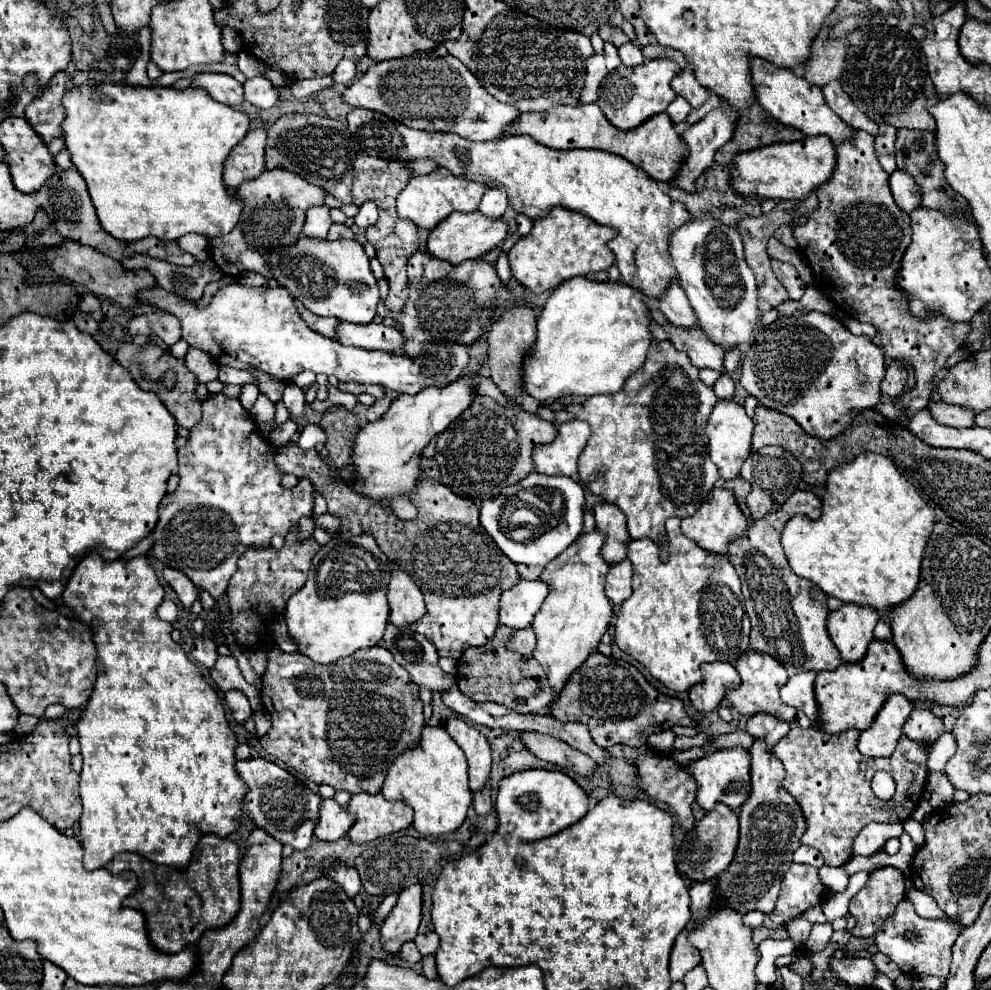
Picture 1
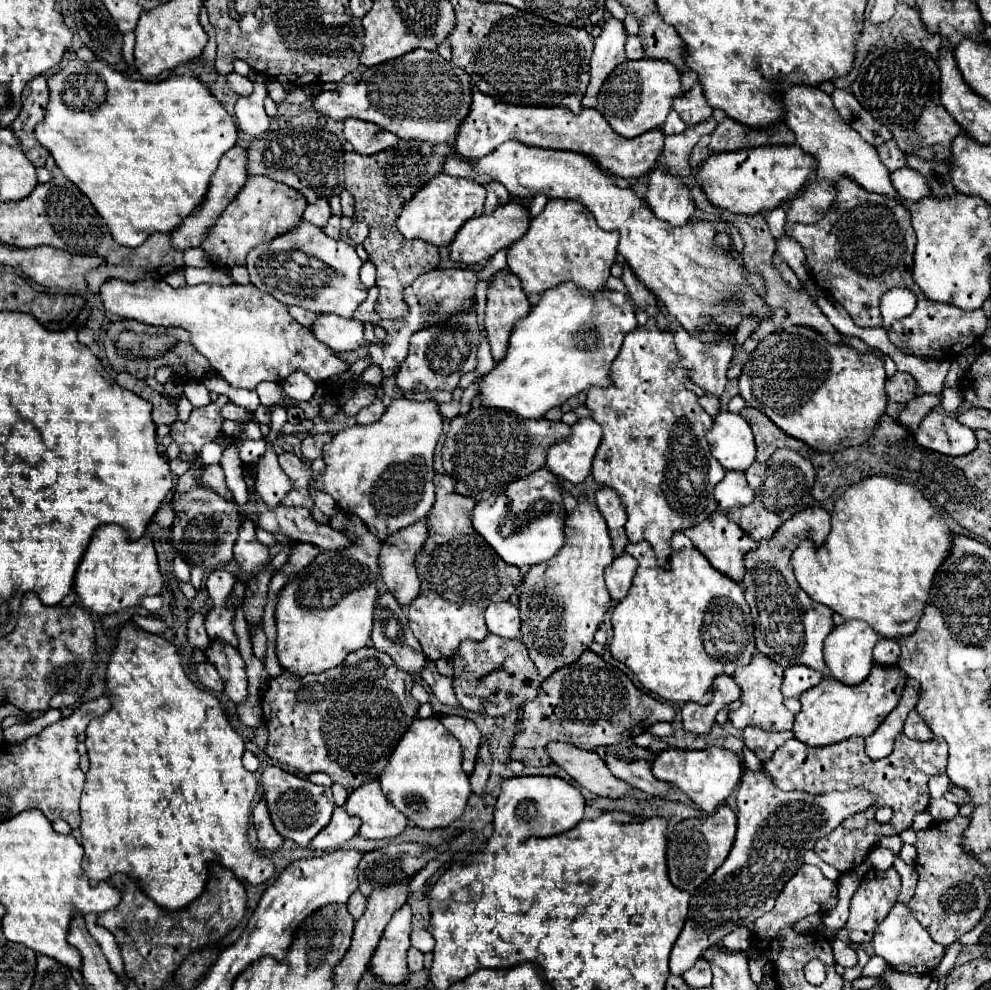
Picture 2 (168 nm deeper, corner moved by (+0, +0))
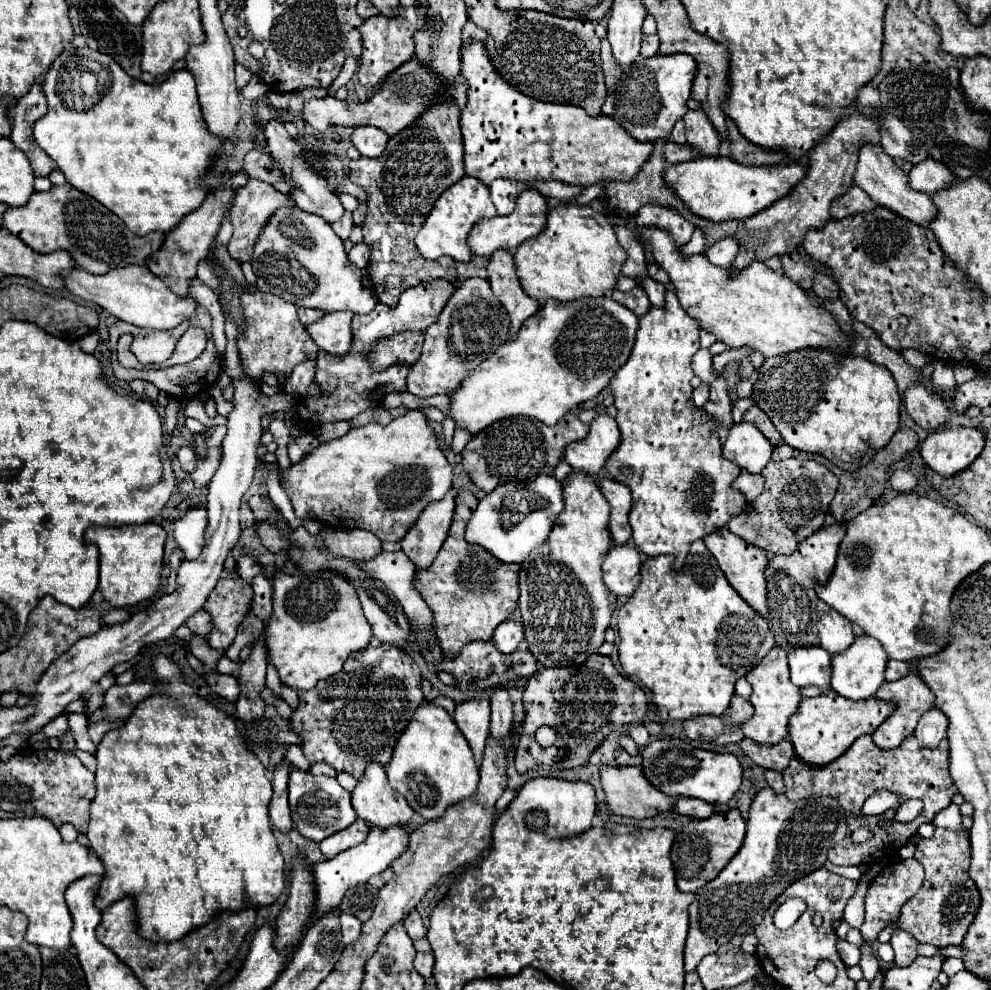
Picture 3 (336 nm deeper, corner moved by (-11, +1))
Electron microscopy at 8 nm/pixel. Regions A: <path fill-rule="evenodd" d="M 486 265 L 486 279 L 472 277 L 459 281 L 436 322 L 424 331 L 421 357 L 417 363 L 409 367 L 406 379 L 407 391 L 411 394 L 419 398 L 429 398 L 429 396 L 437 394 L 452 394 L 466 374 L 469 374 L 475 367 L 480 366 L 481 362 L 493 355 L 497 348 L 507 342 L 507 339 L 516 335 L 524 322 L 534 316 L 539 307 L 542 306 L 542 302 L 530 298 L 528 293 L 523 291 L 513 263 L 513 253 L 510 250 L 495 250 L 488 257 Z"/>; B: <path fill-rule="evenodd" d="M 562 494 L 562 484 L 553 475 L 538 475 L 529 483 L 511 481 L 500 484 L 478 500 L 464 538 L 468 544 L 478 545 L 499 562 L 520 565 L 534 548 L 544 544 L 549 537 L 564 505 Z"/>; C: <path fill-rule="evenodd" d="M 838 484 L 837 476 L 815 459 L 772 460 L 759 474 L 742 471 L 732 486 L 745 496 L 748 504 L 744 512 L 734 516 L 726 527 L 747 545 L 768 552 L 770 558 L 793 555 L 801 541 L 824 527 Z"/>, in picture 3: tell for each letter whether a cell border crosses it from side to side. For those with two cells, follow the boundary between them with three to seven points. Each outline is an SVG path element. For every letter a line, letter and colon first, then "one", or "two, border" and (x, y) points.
A: two, border (486, 278), (492, 293), (500, 301), (508, 315), (509, 332), (511, 335)
B: one
C: two, border (760, 473), (763, 479), (763, 489), (758, 496), (747, 502)

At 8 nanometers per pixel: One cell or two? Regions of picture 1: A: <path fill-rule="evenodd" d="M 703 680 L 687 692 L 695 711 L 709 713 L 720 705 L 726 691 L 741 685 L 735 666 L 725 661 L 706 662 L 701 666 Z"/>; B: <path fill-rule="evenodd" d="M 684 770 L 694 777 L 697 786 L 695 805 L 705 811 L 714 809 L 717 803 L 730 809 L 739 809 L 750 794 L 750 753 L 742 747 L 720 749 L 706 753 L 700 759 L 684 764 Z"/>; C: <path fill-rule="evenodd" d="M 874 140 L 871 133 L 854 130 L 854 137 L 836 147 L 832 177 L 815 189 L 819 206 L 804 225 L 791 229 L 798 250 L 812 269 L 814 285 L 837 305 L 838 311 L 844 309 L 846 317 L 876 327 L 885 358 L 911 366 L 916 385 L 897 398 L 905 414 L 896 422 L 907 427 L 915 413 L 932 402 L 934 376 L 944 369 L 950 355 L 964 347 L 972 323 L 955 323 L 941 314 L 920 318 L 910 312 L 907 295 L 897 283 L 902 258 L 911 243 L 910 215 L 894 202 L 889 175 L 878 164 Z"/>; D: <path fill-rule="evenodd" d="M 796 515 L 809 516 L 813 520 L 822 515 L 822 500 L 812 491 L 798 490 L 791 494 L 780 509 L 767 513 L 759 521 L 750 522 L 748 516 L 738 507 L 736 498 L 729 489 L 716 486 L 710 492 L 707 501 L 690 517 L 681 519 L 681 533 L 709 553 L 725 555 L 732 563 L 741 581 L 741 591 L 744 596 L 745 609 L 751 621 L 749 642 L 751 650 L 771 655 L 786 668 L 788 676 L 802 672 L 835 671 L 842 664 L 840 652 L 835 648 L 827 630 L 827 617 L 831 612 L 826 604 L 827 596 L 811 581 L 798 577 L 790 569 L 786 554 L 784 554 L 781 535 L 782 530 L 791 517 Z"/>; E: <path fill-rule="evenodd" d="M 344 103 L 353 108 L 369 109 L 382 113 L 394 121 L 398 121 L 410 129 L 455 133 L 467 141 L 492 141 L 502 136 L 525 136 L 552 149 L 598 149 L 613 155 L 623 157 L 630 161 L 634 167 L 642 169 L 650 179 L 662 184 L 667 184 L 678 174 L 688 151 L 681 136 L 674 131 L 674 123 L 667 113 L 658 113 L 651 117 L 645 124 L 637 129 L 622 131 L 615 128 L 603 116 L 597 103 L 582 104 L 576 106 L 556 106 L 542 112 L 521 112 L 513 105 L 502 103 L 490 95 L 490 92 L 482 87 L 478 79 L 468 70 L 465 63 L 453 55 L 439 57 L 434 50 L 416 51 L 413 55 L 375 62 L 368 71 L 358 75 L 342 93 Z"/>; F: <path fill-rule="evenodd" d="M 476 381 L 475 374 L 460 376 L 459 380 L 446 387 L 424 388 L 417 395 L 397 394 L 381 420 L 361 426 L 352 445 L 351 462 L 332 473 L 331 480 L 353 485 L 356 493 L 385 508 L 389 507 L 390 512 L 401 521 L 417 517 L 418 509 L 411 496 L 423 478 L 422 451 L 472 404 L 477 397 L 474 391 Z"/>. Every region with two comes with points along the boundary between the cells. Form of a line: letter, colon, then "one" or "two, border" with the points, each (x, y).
A: one
B: one
C: one
D: two, border (750, 522), (746, 532), (736, 537), (728, 545), (726, 549), (727, 555)
E: two, border (521, 112), (504, 130), (503, 135)
F: one

